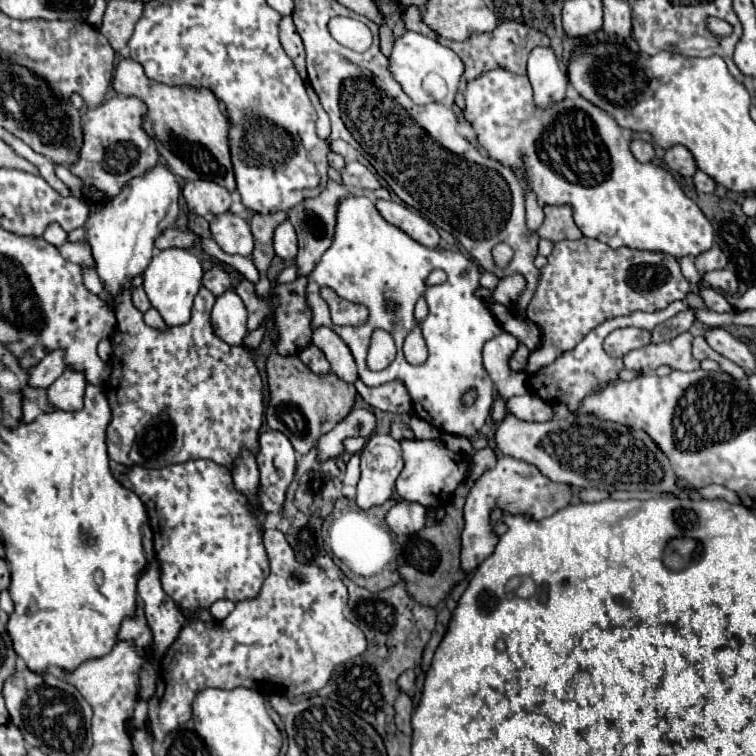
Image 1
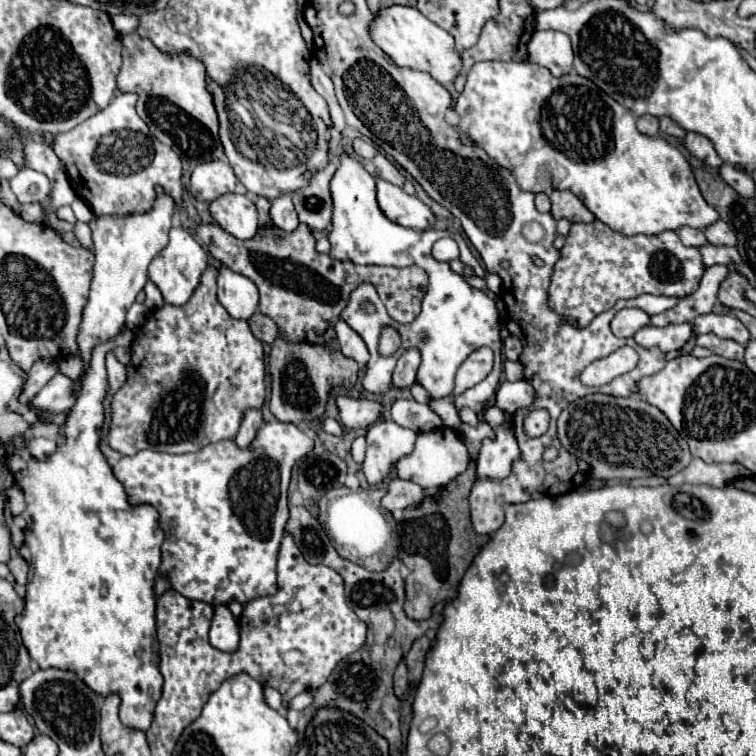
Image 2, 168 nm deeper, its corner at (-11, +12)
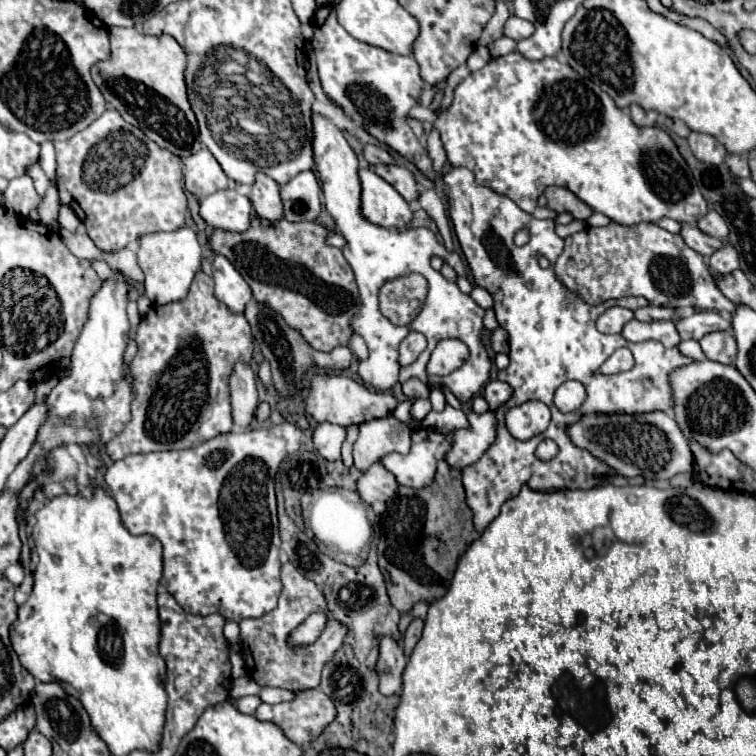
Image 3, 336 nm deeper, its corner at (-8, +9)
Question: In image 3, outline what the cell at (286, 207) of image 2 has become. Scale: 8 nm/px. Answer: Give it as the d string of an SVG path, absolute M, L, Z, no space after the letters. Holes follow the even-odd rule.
M256 173L252 191L248 195L254 211L268 221L278 221L282 219L280 211L280 187L276 185L274 179L270 179L264 173Z

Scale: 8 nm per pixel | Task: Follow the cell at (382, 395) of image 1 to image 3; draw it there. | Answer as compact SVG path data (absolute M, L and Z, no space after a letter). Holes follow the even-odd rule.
M410 331L404 341L400 343L400 365L406 367L412 361L416 361L416 357L426 349L426 337L418 331Z

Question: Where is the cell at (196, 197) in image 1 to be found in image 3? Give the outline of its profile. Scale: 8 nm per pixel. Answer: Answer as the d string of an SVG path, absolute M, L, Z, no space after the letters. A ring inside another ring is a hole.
M200 149L184 157L184 183L192 195L202 199L204 195L226 189L228 177L216 157L208 149Z

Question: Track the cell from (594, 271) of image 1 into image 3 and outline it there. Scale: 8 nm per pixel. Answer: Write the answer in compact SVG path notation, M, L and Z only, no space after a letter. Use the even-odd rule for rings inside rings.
M612 221L606 227L584 227L566 237L566 247L556 259L554 271L568 289L592 305L636 295L660 307L694 307L726 315L734 311L734 303L716 287L706 259L692 251L680 235L668 233L654 223L630 227Z

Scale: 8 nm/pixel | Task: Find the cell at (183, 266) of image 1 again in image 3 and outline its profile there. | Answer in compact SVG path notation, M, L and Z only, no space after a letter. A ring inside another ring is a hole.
M188 227L176 229L172 233L142 235L136 255L138 265L144 271L144 295L156 305L184 299L196 271L200 271L200 245L196 233Z

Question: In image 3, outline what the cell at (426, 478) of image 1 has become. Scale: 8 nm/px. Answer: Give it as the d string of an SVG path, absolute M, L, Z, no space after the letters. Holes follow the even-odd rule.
M418 427L412 431L410 453L406 457L400 453L388 453L382 457L382 465L404 487L428 487L436 473L436 463L444 459L448 447L450 441L446 435Z

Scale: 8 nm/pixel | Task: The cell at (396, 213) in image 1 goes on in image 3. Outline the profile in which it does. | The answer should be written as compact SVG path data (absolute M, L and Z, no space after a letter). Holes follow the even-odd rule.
M372 169L358 171L362 185L360 211L362 215L380 227L406 227L412 221L410 205L400 199L400 193L380 179Z

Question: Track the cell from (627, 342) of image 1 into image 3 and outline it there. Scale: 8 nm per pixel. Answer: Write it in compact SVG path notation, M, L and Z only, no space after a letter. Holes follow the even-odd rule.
M610 307L606 309L598 319L596 319L596 327L602 333L620 333L624 323L630 321L634 317L634 313L630 309L624 307Z

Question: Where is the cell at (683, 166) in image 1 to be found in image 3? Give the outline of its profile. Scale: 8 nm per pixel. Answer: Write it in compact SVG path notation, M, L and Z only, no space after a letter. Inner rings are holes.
M692 131L688 135L688 143L690 143L690 149L696 155L696 159L704 161L708 165L720 165L728 153L722 143L718 143L712 135L704 135L704 133Z

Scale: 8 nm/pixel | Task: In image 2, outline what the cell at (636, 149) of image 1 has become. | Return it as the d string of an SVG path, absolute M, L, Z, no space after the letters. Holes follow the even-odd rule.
M651 114L647 116L639 116L637 118L637 128L641 134L647 134L647 136L657 136L659 134L659 120Z

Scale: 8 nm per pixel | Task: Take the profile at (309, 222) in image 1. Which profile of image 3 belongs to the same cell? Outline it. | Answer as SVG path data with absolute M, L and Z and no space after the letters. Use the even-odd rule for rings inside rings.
M302 171L280 187L286 221L314 221L322 209L320 183L312 171Z

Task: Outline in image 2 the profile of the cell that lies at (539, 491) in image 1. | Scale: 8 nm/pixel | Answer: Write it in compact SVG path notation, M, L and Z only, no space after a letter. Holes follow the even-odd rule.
M505 426L495 428L495 440L485 440L477 458L477 474L489 480L503 480L511 474L511 466L521 458L515 436Z

